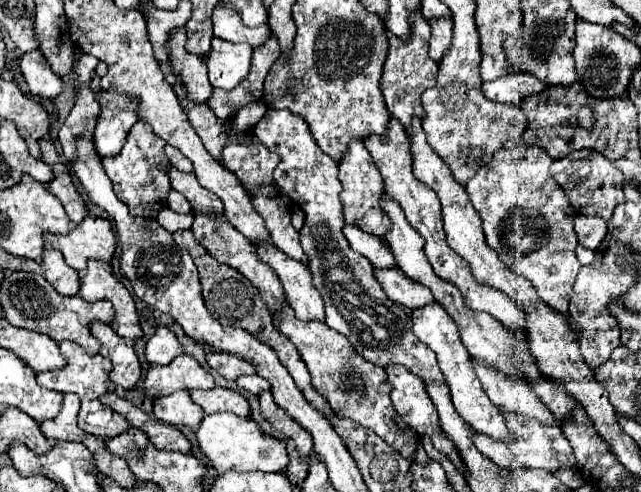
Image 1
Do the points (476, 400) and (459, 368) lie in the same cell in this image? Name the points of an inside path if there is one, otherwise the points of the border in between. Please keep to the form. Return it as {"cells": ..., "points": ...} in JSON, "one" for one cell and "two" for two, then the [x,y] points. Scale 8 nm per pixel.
{"cells":"one","points":[[463,384]]}

